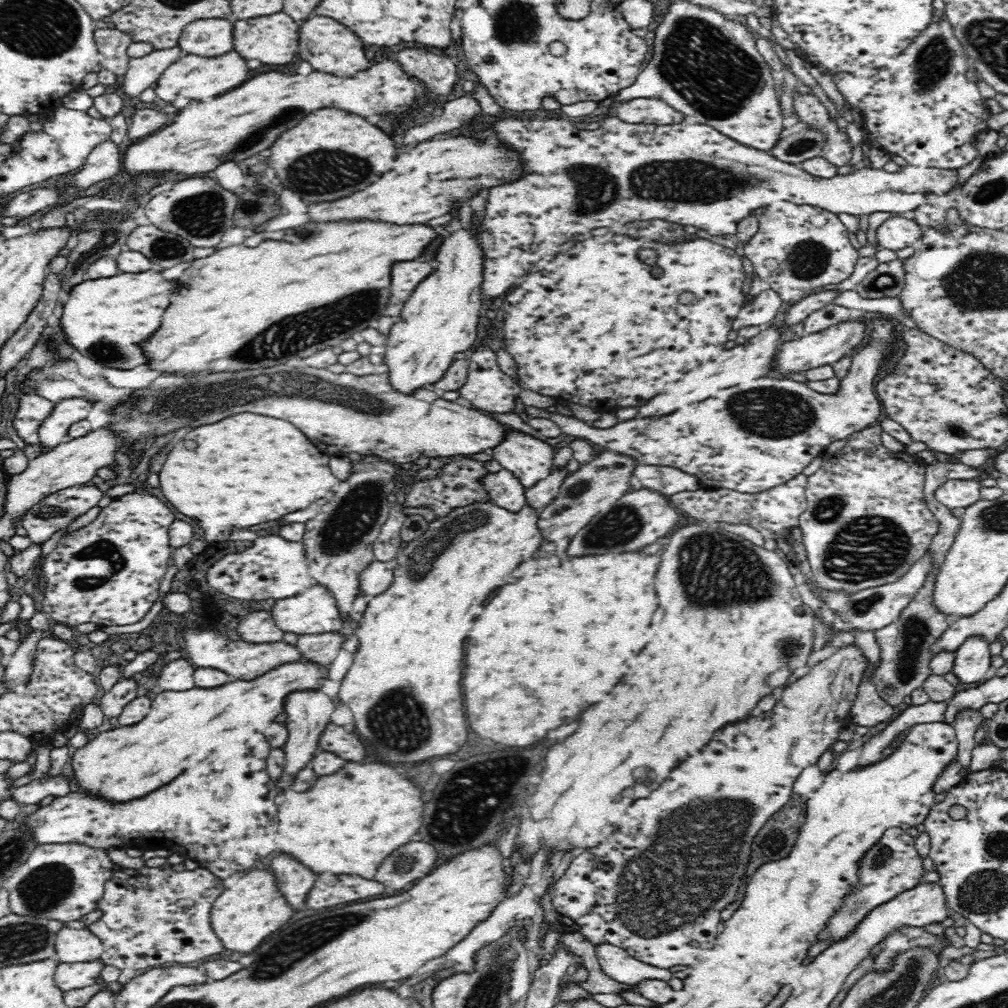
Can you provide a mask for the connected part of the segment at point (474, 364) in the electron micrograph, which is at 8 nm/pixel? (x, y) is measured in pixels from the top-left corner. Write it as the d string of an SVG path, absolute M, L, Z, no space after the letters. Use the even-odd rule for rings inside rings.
M488 346L477 347L470 353L469 373L462 388L459 388L460 398L472 404L476 410L487 411L492 414L505 414L514 412L514 399L519 396L522 389L520 382L506 375L496 361L496 353Z

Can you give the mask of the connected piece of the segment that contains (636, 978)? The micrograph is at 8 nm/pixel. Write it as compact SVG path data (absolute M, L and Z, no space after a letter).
M598 943L595 949L600 969L620 983L637 985L646 979L669 981L673 976L669 969L650 966L616 945Z

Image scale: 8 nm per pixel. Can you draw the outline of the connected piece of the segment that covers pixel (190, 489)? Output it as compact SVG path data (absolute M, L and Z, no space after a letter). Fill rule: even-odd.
M232 414L226 420L194 428L184 440L194 440L198 446L196 450L186 450L182 442L178 442L170 450L160 470L160 488L166 500L178 508L178 512L200 522L208 542L229 540L234 528L256 526L278 520L284 514L304 510L314 500L326 496L338 482L328 468L328 456L322 454L298 428L286 420L272 420L258 414Z

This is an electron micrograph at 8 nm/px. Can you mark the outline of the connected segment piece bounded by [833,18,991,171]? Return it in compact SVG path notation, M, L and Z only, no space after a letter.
M946 18L931 22L898 56L878 68L862 68L854 72L834 73L833 81L844 99L863 112L863 130L872 145L892 156L903 157L914 167L956 170L979 156L976 136L988 132L991 112L984 103L975 82L967 77L968 57L964 47L954 35Z

